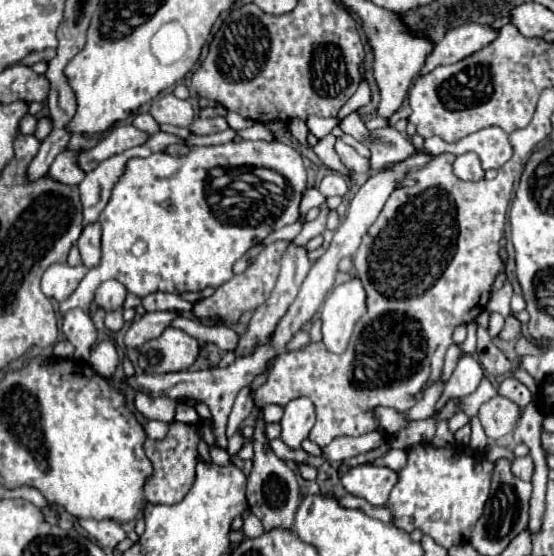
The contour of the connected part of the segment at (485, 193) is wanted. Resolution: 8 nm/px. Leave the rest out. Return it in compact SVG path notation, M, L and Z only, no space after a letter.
M513 142L515 152L511 160L499 168L493 180L459 180L453 174L453 154L439 154L423 168L407 172L407 178L415 180L415 184L393 190L379 218L371 224L361 246L357 248L357 254L353 256L353 266L367 292L367 314L355 324L349 348L337 356L321 354L321 350L313 350L313 344L309 344L301 350L277 356L267 372L265 384L251 392L255 406L285 406L299 396L307 396L315 404L317 416L309 440L321 448L337 436L359 436L377 430L379 420L371 416L371 408L389 406L397 412L409 410L423 394L423 388L429 388L435 384L435 380L439 380L445 352L453 344L451 334L455 326L477 320L487 306L495 276L503 270L503 262L499 258L499 240L503 238L505 214L515 176L523 170L521 154L527 154L523 152L525 146L531 144Z

